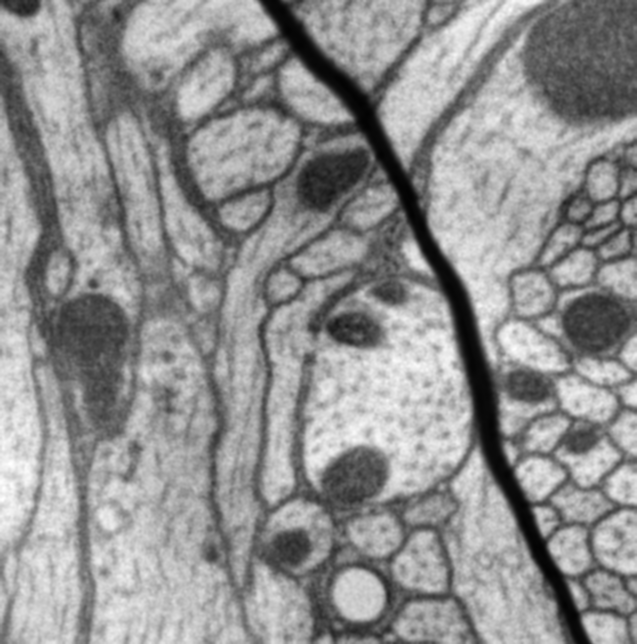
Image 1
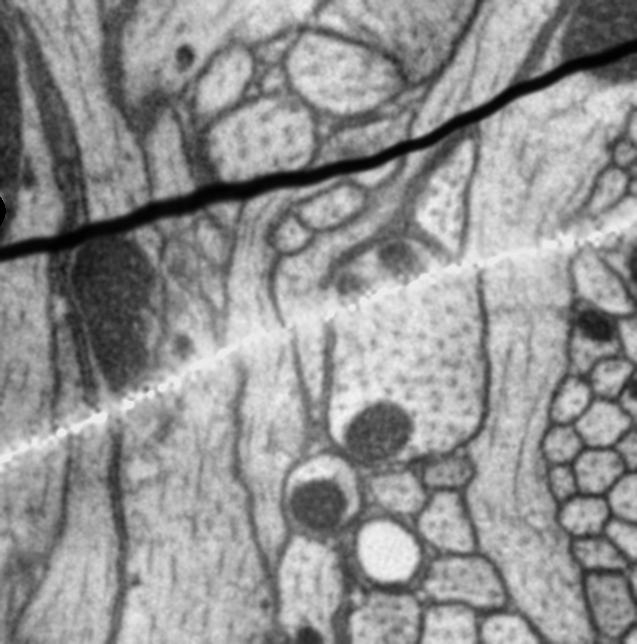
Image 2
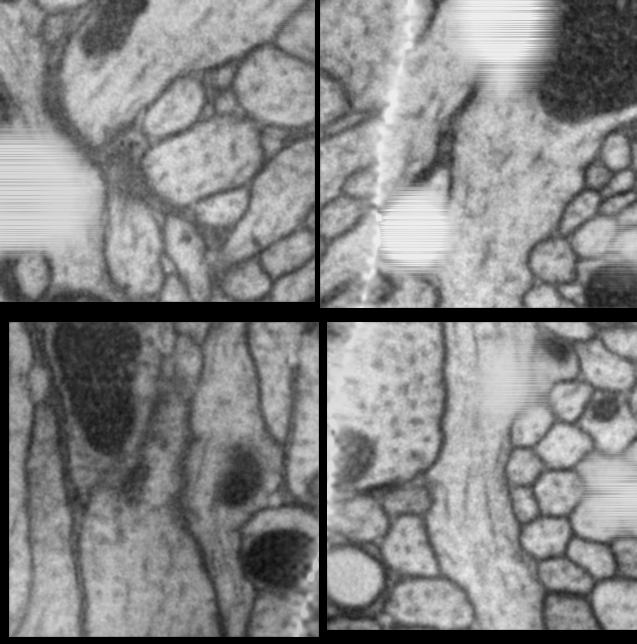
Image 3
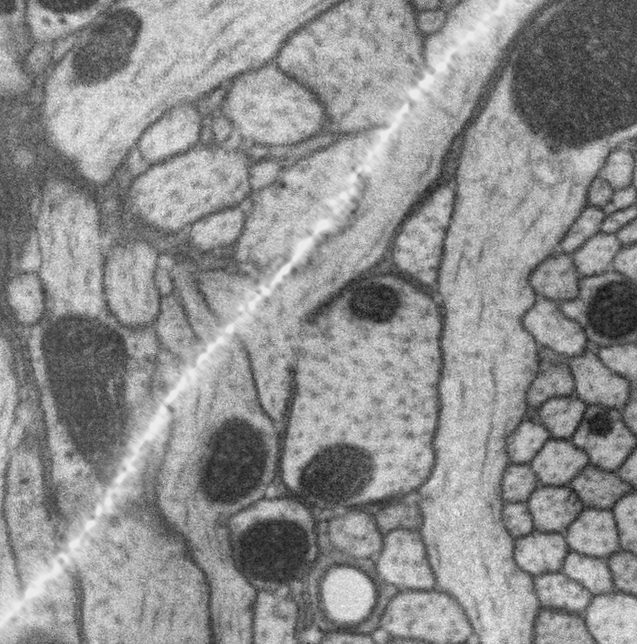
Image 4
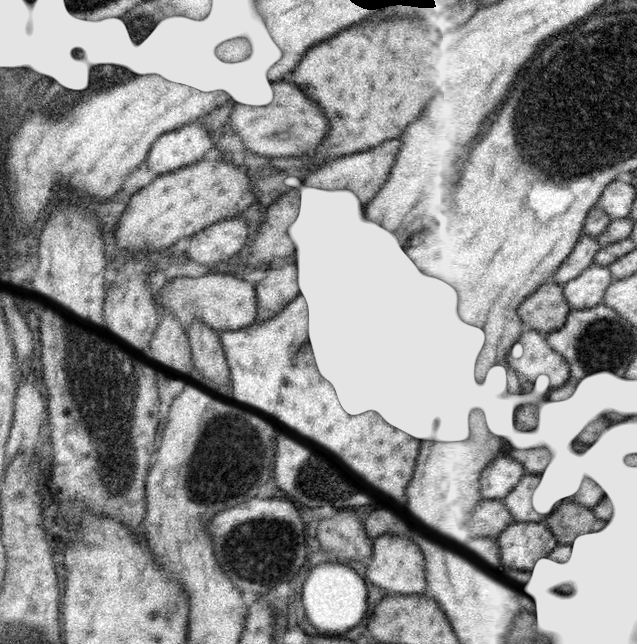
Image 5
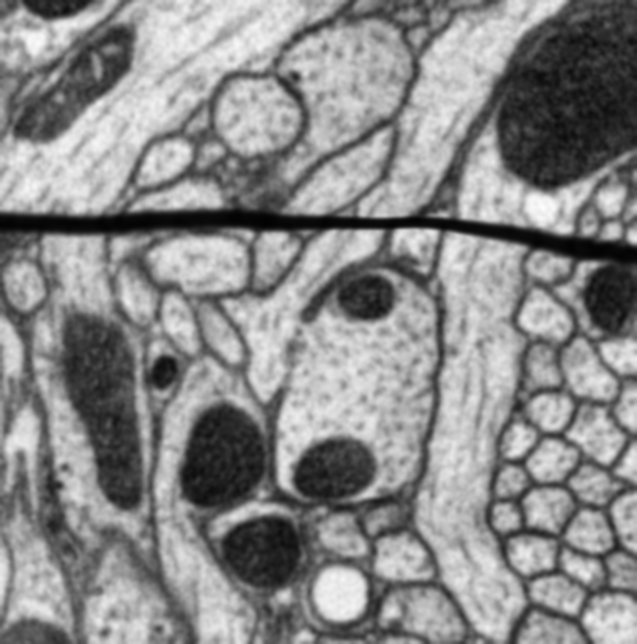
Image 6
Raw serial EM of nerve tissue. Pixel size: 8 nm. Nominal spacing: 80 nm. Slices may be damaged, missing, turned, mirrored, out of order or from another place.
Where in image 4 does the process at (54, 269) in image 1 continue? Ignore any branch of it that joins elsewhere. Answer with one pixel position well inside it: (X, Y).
(26, 298)

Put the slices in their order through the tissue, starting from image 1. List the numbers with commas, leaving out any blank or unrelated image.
1, 2, 3, 4, 5, 6

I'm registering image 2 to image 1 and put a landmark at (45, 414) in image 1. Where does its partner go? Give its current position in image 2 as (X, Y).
(65, 358)

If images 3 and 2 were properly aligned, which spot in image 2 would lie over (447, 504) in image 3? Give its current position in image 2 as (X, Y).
(484, 479)

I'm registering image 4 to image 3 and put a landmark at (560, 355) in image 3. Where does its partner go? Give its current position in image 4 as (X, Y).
(556, 371)

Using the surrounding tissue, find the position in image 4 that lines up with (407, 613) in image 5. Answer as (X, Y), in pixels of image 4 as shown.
(419, 604)

